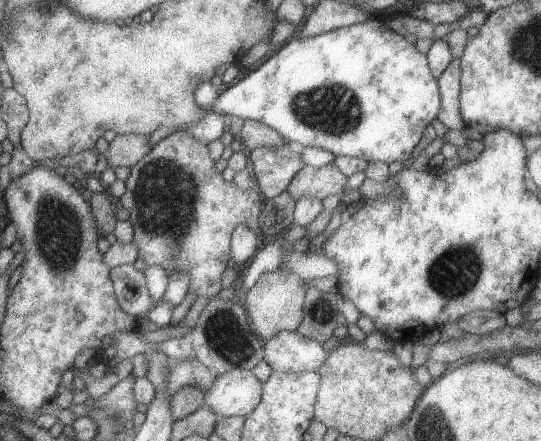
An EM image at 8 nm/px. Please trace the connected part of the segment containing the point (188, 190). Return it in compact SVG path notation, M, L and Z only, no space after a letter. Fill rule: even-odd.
M174 129L170 131L164 138L157 141L154 146L134 165L130 167L130 173L125 180L125 191L120 195L119 200L122 207L129 212L130 224L133 228L133 240L138 247L137 257L141 258L146 265L158 264L161 266L167 276L179 274L180 271L187 272L190 277L189 290L196 292L196 297L206 296L208 298L216 296L220 288L220 274L224 272L224 268L228 266L228 258L231 257L229 242L232 231L237 224L249 226L256 234L260 234L259 230L259 214L262 208L260 194L255 189L240 190L232 181L225 181L219 172L214 169L213 160L208 155L206 145L202 144L197 138L192 138L190 133L184 129Z

